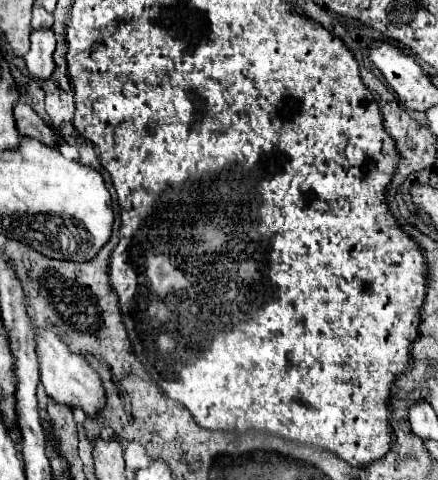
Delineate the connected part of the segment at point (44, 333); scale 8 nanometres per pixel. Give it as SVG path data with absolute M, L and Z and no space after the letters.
M33 327L33 331L35 331L35 353L39 361L39 375L45 393L55 401L61 401L69 407L81 407L87 415L95 415L105 405L105 391L97 373L89 367L89 363L83 357L71 353L69 347L53 331L45 327Z

